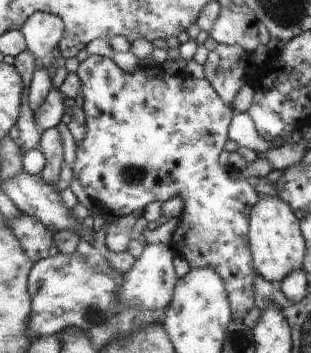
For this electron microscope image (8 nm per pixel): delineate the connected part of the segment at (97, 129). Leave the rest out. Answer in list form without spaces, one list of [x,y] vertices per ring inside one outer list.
[[[83,54],[81,56],[78,71],[76,71],[82,83],[82,93],[84,98],[83,111],[86,118],[86,135],[82,139],[82,143],[76,146],[76,161],[72,163],[71,169],[78,183],[82,185],[84,193],[94,201],[103,210],[102,213],[115,213],[118,217],[124,217],[134,213],[134,211],[144,210],[144,207],[152,201],[176,198],[182,199],[184,207],[178,216],[179,223],[177,225],[175,240],[170,241],[169,247],[178,256],[188,261],[191,269],[198,267],[208,267],[212,271],[217,271],[218,275],[225,280],[226,291],[229,292],[229,302],[232,304],[233,320],[244,321],[244,317],[250,309],[256,305],[254,303],[254,275],[258,275],[258,271],[254,269],[253,256],[249,247],[249,219],[250,209],[262,199],[262,197],[278,197],[278,187],[274,183],[269,183],[264,177],[255,177],[252,175],[244,175],[242,171],[237,171],[233,167],[224,167],[218,165],[218,155],[222,153],[222,145],[228,139],[228,123],[232,119],[232,111],[226,107],[226,103],[216,95],[216,91],[206,78],[197,79],[191,77],[184,72],[177,72],[172,67],[165,66],[149,66],[140,67],[134,73],[125,73],[122,71],[112,59],[107,56],[99,56],[98,54]]]

